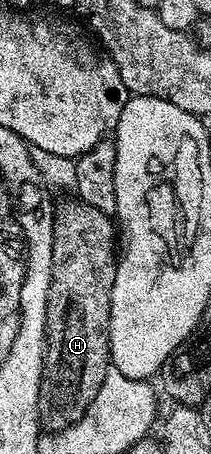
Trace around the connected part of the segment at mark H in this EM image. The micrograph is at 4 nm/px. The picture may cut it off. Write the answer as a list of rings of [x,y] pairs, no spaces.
[[[69,197],[66,203],[56,204],[53,215],[53,248],[51,249],[51,285],[49,286],[49,300],[47,301],[47,313],[45,314],[45,370],[41,376],[41,388],[39,389],[39,409],[41,410],[41,422],[46,432],[61,431],[73,423],[77,423],[83,417],[85,410],[95,400],[103,385],[104,378],[111,370],[109,361],[109,318],[111,317],[111,289],[115,285],[115,273],[119,258],[118,248],[115,246],[115,223],[110,216],[105,215],[95,205],[87,205],[83,200]]]

